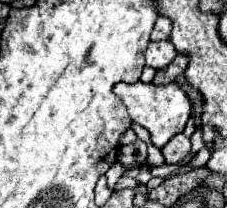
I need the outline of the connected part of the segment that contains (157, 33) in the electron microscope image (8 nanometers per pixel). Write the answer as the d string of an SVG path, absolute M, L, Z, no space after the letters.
M159 17L155 21L155 29L151 31L151 41L169 39L169 35L171 35L171 21L167 17Z

